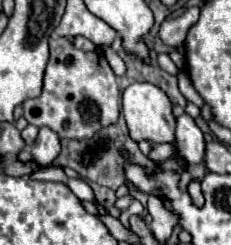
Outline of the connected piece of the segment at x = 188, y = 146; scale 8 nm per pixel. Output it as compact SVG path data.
M184 112L178 116L176 142L174 144L151 144L150 160L162 163L173 157L186 160L188 164L200 164L206 154L206 142L202 130Z

